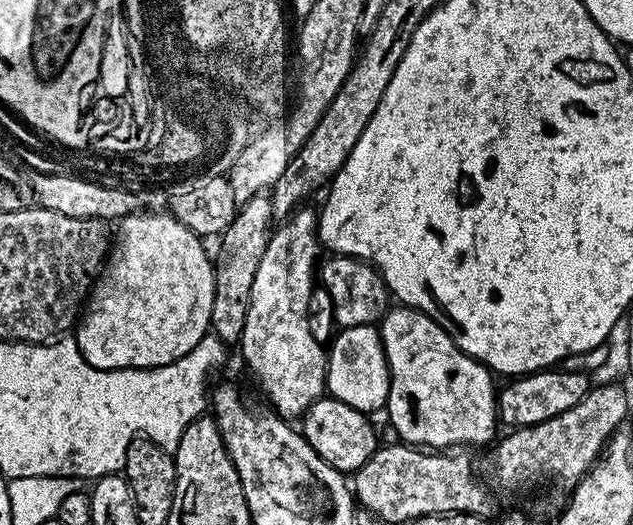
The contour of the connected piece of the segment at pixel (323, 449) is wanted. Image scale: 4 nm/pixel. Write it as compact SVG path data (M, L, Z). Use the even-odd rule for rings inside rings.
M321 397L310 405L310 409L302 417L302 434L304 439L310 443L315 453L322 460L328 462L334 469L343 473L354 473L375 453L378 440L376 431L367 414L342 401L331 397Z

